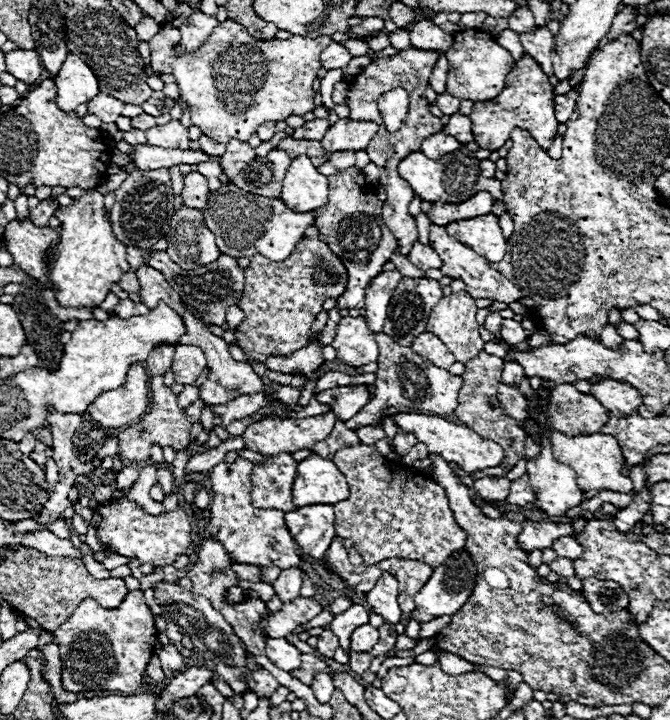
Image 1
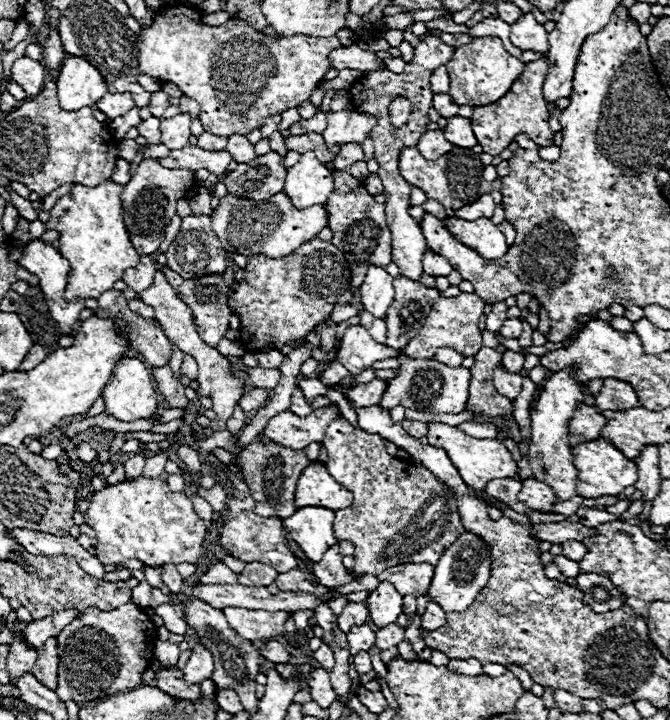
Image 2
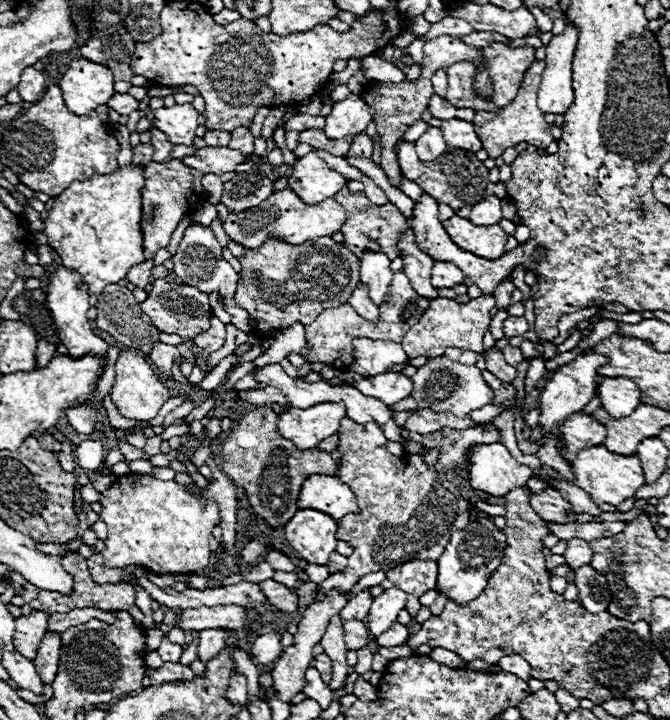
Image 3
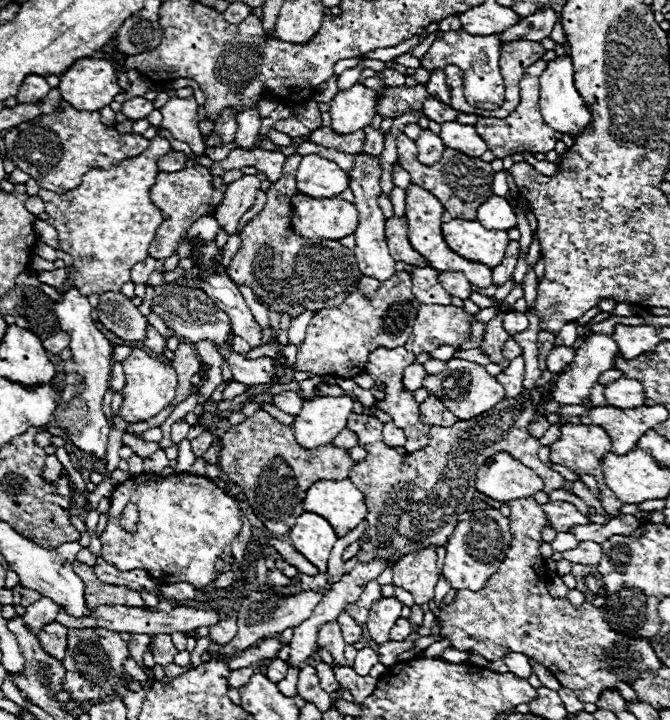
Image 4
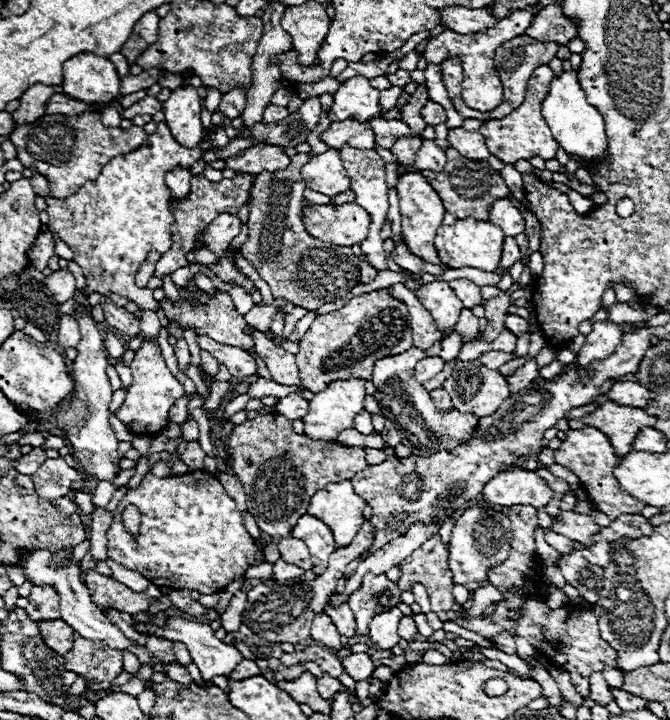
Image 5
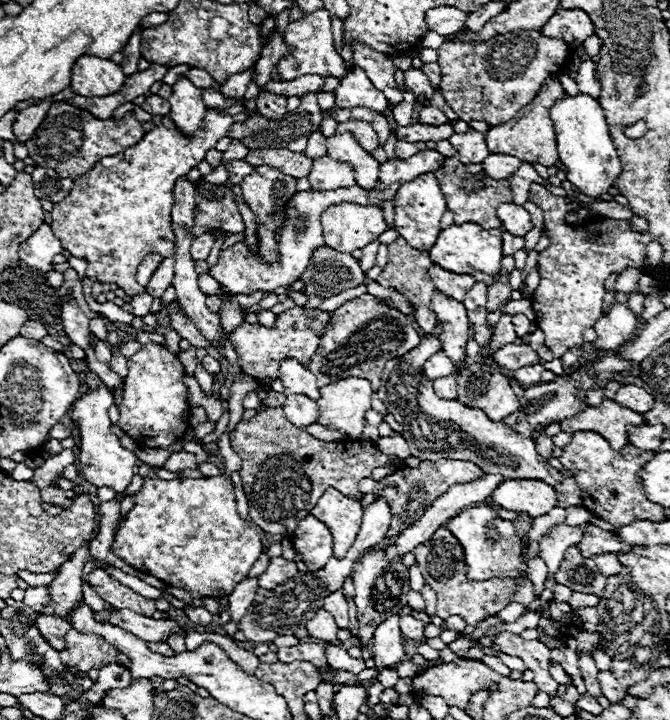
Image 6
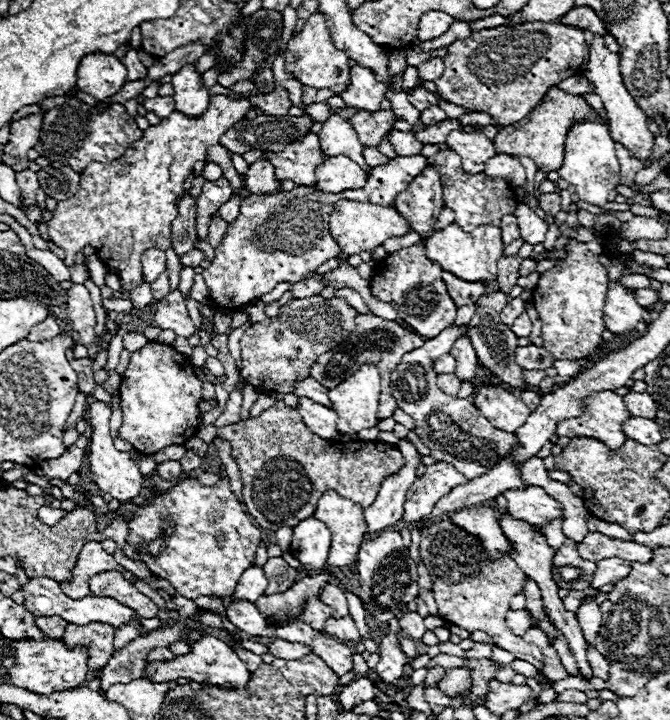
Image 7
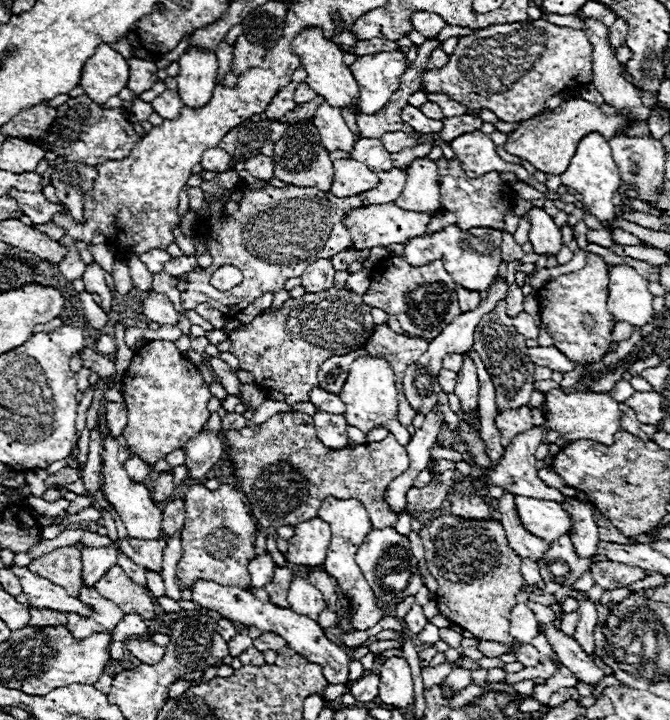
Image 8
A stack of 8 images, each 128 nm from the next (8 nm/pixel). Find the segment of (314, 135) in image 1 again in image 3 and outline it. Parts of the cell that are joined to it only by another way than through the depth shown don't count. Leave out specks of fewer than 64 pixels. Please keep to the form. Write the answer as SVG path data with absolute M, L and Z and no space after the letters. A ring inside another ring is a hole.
M296 114L296 116L292 116L292 118L286 122L284 128L286 128L286 132L290 132L290 130L302 132L302 130L310 130L310 128L324 128L324 116Z

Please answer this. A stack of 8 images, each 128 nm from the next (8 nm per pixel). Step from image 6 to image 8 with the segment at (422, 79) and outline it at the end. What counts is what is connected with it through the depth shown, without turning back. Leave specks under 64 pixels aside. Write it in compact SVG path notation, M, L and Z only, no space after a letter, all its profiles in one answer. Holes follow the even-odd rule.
M426 96L426 100L438 104L438 106L442 108L442 112L446 118L466 114L466 106L462 106L462 104L454 104L454 100L448 96Z

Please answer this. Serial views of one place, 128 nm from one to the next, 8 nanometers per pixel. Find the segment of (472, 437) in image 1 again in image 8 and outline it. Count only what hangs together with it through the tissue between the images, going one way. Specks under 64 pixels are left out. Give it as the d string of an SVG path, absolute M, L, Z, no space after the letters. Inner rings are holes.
M514 496L514 502L522 526L534 536L544 538L546 542L554 542L558 540L558 536L570 530L570 518L558 502L528 496Z

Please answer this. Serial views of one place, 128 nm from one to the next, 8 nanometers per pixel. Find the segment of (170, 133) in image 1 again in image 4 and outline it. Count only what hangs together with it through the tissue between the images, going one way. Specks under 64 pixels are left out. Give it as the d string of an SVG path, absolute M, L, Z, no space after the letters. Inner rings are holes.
M170 98L162 108L162 128L170 130L180 142L186 142L194 154L204 154L204 142L198 128L198 104L190 98Z

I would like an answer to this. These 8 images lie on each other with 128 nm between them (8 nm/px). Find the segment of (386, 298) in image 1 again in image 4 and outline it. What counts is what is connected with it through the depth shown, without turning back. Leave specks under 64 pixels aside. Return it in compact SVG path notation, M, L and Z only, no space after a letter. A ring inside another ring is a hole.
M356 154L356 162L354 168L348 170L350 176L350 188L354 192L354 204L358 208L358 228L356 228L356 264L360 268L362 274L366 276L374 276L376 280L380 280L380 284L384 280L388 280L390 276L394 276L394 260L386 248L386 236L384 236L384 216L382 210L378 206L378 194L380 190L380 160L378 156L366 156L366 154Z

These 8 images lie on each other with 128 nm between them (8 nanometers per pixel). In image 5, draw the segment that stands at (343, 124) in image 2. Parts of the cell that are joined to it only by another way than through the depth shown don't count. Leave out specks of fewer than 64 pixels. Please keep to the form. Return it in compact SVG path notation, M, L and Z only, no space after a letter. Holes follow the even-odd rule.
M354 76L334 92L334 102L328 110L328 118L332 122L344 122L348 118L368 122L370 118L380 116L378 98L380 92L370 86L368 78Z

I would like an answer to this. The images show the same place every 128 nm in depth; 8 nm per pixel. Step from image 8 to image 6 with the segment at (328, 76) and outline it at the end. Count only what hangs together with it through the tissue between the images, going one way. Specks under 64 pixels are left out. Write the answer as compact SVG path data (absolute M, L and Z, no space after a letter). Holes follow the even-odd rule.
M320 8L320 10L314 10L310 14L304 14L296 22L290 22L286 26L286 34L284 36L286 36L286 42L292 44L296 50L278 64L278 76L280 76L282 82L296 80L296 78L300 78L304 74L320 74L324 78L328 78L328 76L342 78L346 74L344 60L334 48L332 30L330 30L330 12L328 10Z

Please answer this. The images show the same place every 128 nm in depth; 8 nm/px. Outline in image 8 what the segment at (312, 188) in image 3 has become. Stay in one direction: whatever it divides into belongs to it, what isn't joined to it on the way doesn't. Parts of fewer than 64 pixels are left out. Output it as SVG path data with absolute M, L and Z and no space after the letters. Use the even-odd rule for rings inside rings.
M354 158L334 160L334 178L330 194L334 196L354 196L362 194L378 184L378 176L362 162Z

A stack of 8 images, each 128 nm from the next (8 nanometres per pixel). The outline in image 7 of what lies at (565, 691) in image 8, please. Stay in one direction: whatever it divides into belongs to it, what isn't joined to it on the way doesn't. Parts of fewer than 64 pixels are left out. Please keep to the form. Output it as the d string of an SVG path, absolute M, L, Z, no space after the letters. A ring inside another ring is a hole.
M566 690L562 694L558 694L558 700L562 702L576 702L576 704L586 704L588 702L588 696L580 690Z

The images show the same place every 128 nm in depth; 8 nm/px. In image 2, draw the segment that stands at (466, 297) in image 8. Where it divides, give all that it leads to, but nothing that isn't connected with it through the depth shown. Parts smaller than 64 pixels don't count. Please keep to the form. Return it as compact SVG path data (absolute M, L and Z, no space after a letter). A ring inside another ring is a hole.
M334 172L334 192L328 200L326 214L328 214L328 228L332 230L332 244L336 248L342 248L342 252L346 252L346 260L350 264L350 272L352 272L352 282L350 288L354 290L354 296L350 300L350 304L336 304L334 310L330 312L330 316L326 316L324 322L334 320L334 324L348 320L352 316L356 316L362 310L362 302L360 302L360 286L362 280L370 268L370 264L378 264L380 268L386 268L392 262L392 238L390 238L390 228L386 224L386 214L384 214L384 206L380 206L378 202L374 202L374 196L368 194L368 190L364 188L364 184L360 180L356 180L354 176L350 176L348 172Z

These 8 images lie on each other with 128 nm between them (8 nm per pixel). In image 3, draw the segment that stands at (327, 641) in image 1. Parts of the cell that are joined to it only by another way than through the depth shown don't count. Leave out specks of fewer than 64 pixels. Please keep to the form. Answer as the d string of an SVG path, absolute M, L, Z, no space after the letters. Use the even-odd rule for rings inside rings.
M326 654L314 656L314 668L318 668L322 680L324 680L326 684L330 684L330 680L332 680L332 660L330 660Z

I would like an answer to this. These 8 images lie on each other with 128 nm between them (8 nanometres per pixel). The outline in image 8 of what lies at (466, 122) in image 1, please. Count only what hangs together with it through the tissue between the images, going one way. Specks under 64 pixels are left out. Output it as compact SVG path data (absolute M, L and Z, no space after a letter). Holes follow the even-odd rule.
M466 132L462 136L456 136L450 142L450 148L454 150L456 158L462 164L462 170L468 176L482 176L482 174L492 172L492 170L496 170L496 172L513 172L520 181L538 191L547 191L546 185L539 183L534 177L530 176L523 166L504 162L496 154L496 144L490 140L490 134Z

